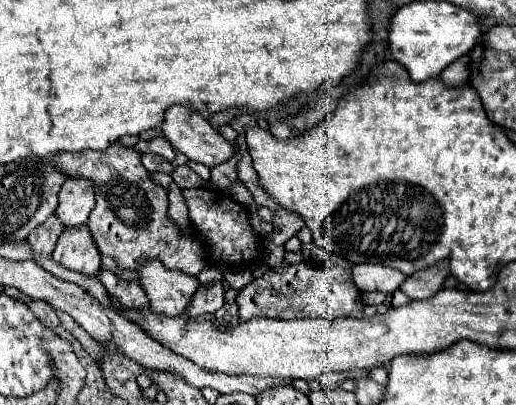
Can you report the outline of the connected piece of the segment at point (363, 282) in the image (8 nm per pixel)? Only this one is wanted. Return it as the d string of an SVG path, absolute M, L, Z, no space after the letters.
M371 263L353 265L351 277L353 277L353 283L357 285L357 289L363 293L365 291L391 293L405 279L405 275L401 271L395 271L395 269L385 267L385 265L371 265Z

